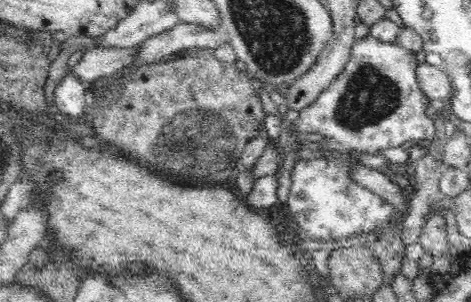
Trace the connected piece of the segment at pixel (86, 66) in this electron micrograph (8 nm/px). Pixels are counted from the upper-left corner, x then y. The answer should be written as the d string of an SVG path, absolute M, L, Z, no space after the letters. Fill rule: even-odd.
M141 46L135 48L94 48L83 52L81 61L73 66L73 74L87 86L110 79L115 72L137 58Z

